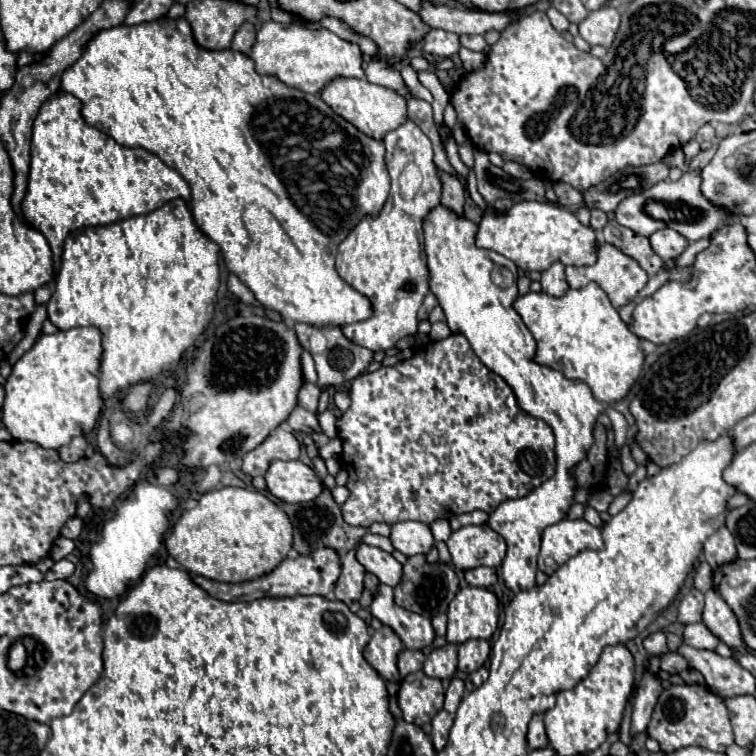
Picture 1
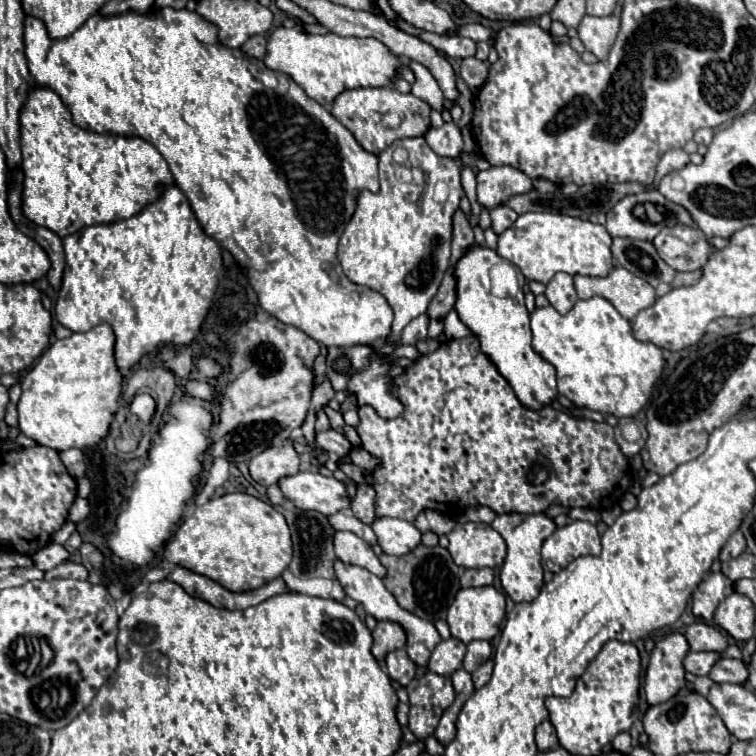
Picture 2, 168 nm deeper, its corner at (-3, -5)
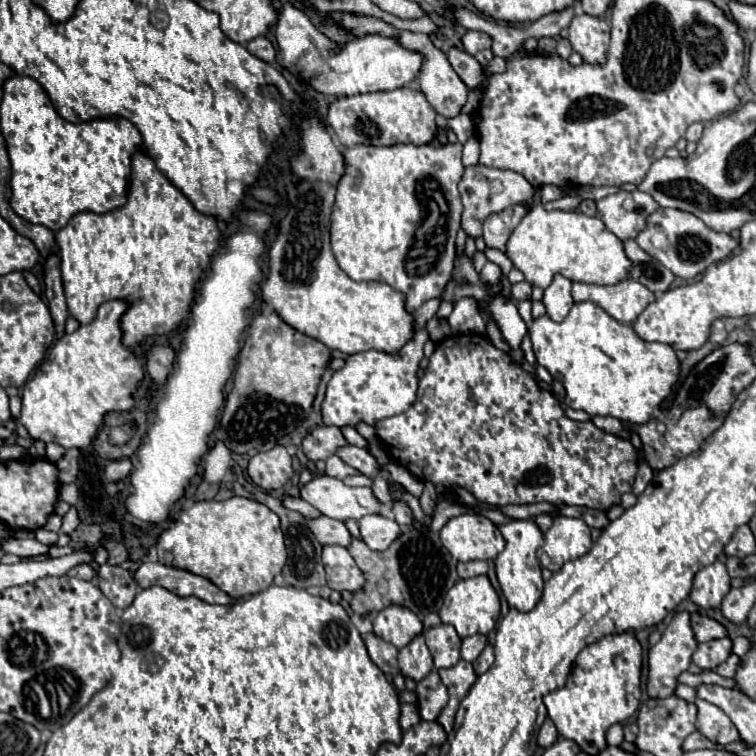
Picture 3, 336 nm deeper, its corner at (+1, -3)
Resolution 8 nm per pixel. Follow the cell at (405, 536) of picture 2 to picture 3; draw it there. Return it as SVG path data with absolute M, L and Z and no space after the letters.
M363 516L359 520L359 532L361 540L371 550L387 550L389 544L401 534L401 528L395 520L387 520L383 516Z

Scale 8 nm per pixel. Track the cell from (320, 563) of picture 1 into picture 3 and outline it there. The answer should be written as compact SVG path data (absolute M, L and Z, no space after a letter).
M143 562L135 572L135 580L141 588L163 586L177 596L195 596L209 604L233 604L235 602L207 578L201 578L187 570L165 566L161 562L157 564Z

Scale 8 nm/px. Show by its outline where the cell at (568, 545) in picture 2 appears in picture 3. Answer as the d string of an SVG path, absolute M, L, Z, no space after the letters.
M557 516L545 532L545 544L538 552L542 568L557 572L569 560L585 556L591 548L591 530L581 518Z

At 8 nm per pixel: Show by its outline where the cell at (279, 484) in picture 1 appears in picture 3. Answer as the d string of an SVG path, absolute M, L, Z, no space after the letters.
M331 476L313 478L301 488L301 498L335 520L359 520L367 514L379 514L381 510L381 502L371 488L351 488Z

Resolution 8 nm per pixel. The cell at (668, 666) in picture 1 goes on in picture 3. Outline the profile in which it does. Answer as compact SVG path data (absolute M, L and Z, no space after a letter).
M717 638L717 640L709 640L697 646L695 654L693 654L693 662L705 670L715 670L721 662L725 662L731 654L731 638Z

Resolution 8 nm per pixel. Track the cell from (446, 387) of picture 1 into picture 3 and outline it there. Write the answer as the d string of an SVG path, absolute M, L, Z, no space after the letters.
M451 336L447 340L443 340L433 356L429 358L429 366L425 370L425 376L419 382L419 390L417 390L417 400L415 404L407 410L407 414L399 414L399 416L391 416L385 418L383 422L379 422L377 426L377 436L381 436L381 442L389 448L391 456L395 458L395 462L399 462L401 466L405 466L413 476L421 478L421 480L429 480L435 486L443 484L443 486L461 486L465 490L469 490L477 500L487 502L491 506L507 506L507 504L533 504L533 502L549 502L555 506L561 504L577 504L577 506L587 506L593 510L603 510L607 512L611 506L619 504L621 496L625 492L631 492L631 486L635 482L635 474L639 468L639 452L633 448L633 444L621 436L609 434L599 430L593 422L573 422L571 418L565 416L563 408L559 406L559 402L553 398L551 392L541 390L537 380L523 370L517 362L513 362L509 358L509 354L505 354L503 350L497 350L485 336Z

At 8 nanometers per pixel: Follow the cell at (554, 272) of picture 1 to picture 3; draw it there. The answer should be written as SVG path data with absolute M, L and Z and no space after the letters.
M557 274L551 282L551 286L545 290L543 304L547 308L547 316L555 322L563 322L573 306L571 298L571 280Z

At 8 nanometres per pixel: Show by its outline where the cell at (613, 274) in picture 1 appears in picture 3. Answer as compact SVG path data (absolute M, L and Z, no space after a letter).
M629 278L615 286L573 282L573 300L593 302L615 320L631 324L647 308L647 304L655 300L655 296L649 288Z

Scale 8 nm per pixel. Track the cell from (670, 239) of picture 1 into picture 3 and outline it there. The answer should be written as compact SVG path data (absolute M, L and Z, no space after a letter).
M675 208L655 210L655 214L647 218L647 226L637 234L635 242L655 260L667 266L667 270L671 270L675 276L685 280L695 278L713 262L727 258L739 244L729 234L719 234L711 230L705 222L699 222L699 218L695 218L693 214L687 214L685 210L675 210Z

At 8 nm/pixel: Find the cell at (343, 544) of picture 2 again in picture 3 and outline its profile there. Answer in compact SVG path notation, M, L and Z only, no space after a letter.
M319 516L319 518L309 518L307 520L309 530L315 534L315 538L321 544L339 544L339 546L349 546L351 534L347 532L345 524L327 516Z

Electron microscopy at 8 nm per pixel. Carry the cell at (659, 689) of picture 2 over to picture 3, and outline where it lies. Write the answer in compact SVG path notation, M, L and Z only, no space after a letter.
M677 612L669 622L669 626L665 628L661 640L649 650L649 684L647 684L649 698L673 696L677 686L677 676L689 668L695 650L697 650L697 640L689 622L689 612Z

